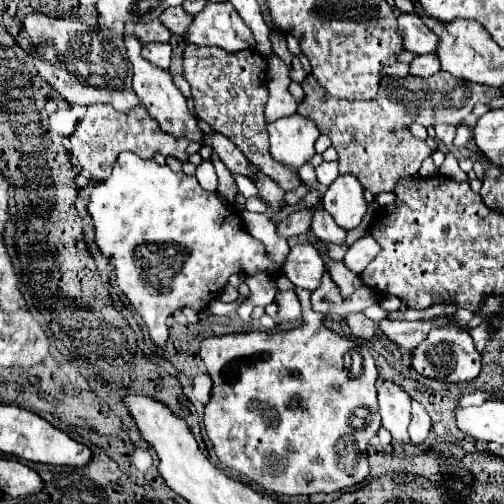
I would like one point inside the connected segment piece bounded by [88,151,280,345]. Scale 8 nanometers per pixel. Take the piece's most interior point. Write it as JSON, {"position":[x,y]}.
{"position":[175,244]}

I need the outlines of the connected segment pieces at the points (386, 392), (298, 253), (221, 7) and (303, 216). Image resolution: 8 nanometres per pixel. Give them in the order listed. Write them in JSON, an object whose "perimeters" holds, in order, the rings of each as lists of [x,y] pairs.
{"perimeters":[[[[378,379],[378,405],[382,415],[382,427],[392,433],[392,441],[402,445],[410,443],[408,423],[410,423],[410,397],[408,393],[396,385],[394,381]]],[[[294,245],[286,257],[282,271],[296,287],[314,291],[324,273],[324,261],[312,245]]],[[[206,3],[194,17],[188,39],[196,45],[216,45],[232,53],[254,47],[252,31],[230,3]]],[[[320,201],[318,205],[308,205],[308,207],[304,207],[304,209],[300,209],[300,211],[292,211],[286,219],[282,219],[282,221],[278,223],[278,233],[280,233],[282,237],[286,237],[286,239],[292,237],[292,235],[302,235],[302,233],[306,233],[306,231],[310,229],[314,209],[324,209],[324,207],[322,207],[322,201]]]]}

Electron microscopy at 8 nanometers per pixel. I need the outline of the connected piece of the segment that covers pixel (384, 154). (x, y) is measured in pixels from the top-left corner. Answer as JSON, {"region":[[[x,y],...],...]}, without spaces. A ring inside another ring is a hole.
{"region":[[[438,71],[432,77],[406,75],[406,77],[398,79],[398,89],[390,83],[384,85],[382,87],[382,111],[380,111],[380,103],[378,103],[378,113],[374,113],[374,101],[342,101],[342,99],[334,99],[332,95],[324,93],[324,91],[316,93],[316,79],[312,75],[308,75],[302,81],[302,89],[304,89],[304,99],[298,103],[298,113],[302,117],[312,119],[318,125],[320,133],[324,133],[332,139],[332,147],[338,151],[340,173],[342,175],[354,173],[362,181],[362,185],[374,195],[378,195],[382,191],[394,191],[396,181],[416,175],[424,157],[430,155],[428,145],[424,141],[412,137],[412,133],[408,129],[410,123],[420,123],[420,125],[460,123],[470,115],[470,111],[476,103],[488,103],[490,99],[500,97],[500,89],[496,89],[496,87],[476,85],[474,81],[460,81],[460,77],[452,77],[446,71]]]}

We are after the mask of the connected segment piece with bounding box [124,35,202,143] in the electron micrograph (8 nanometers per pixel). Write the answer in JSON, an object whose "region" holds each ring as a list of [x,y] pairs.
{"region":[[[124,37],[124,43],[126,43],[126,49],[128,49],[128,57],[130,57],[130,61],[132,61],[132,67],[134,67],[134,79],[132,79],[132,85],[134,85],[134,91],[136,91],[136,95],[142,99],[142,103],[144,103],[144,107],[148,109],[148,113],[158,121],[158,125],[164,129],[164,131],[168,131],[168,133],[172,133],[172,135],[176,135],[176,137],[188,137],[190,141],[200,141],[202,143],[202,131],[200,131],[200,127],[198,127],[198,123],[196,123],[196,119],[194,119],[194,115],[188,111],[188,105],[186,105],[186,99],[184,99],[184,95],[178,91],[178,87],[174,85],[174,81],[172,81],[172,75],[170,75],[170,71],[166,71],[166,69],[156,69],[156,65],[152,65],[150,61],[146,61],[144,57],[142,57],[142,47],[144,45],[140,45],[140,41],[136,41],[136,37]]]}

